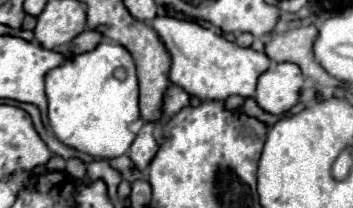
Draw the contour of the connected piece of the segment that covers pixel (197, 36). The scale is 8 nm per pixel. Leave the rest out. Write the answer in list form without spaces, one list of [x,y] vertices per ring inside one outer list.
[[[157,16],[151,26],[165,42],[171,54],[171,72],[169,80],[183,88],[189,96],[203,100],[225,100],[233,94],[241,98],[253,98],[257,78],[271,68],[271,60],[265,52],[253,48],[241,48],[235,42],[225,40],[223,36],[199,26],[193,20]]]

